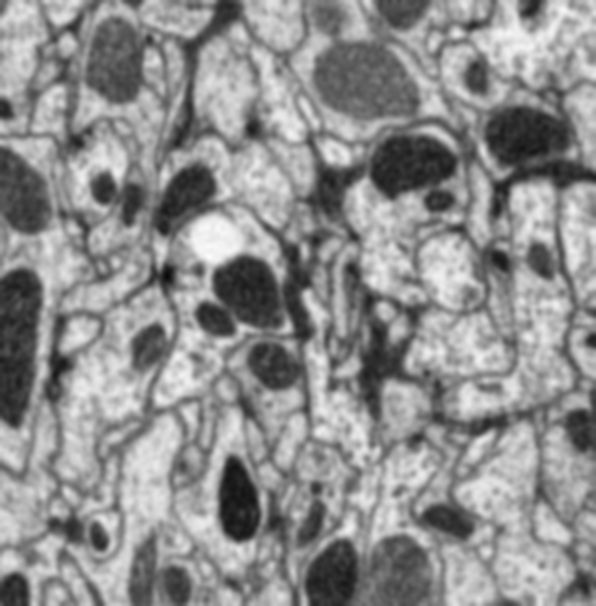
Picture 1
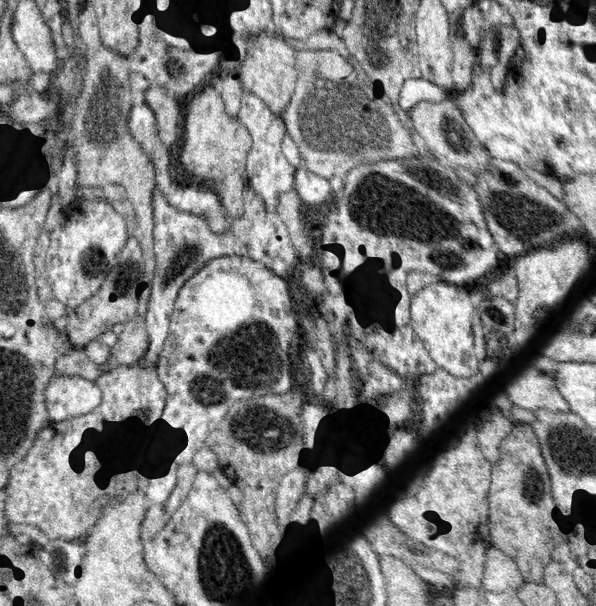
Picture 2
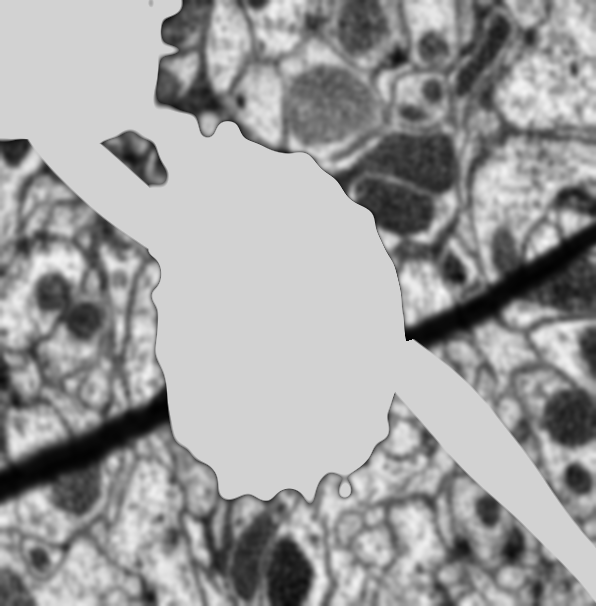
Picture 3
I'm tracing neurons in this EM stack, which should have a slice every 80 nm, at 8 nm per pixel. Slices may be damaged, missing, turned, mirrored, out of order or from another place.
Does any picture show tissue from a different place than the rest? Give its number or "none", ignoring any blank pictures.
none

